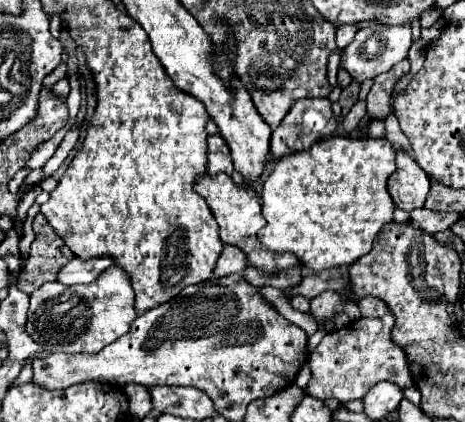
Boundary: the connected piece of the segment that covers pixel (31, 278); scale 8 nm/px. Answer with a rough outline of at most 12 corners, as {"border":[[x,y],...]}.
{"border":[[41,213],[17,287],[31,295],[73,259]]}

